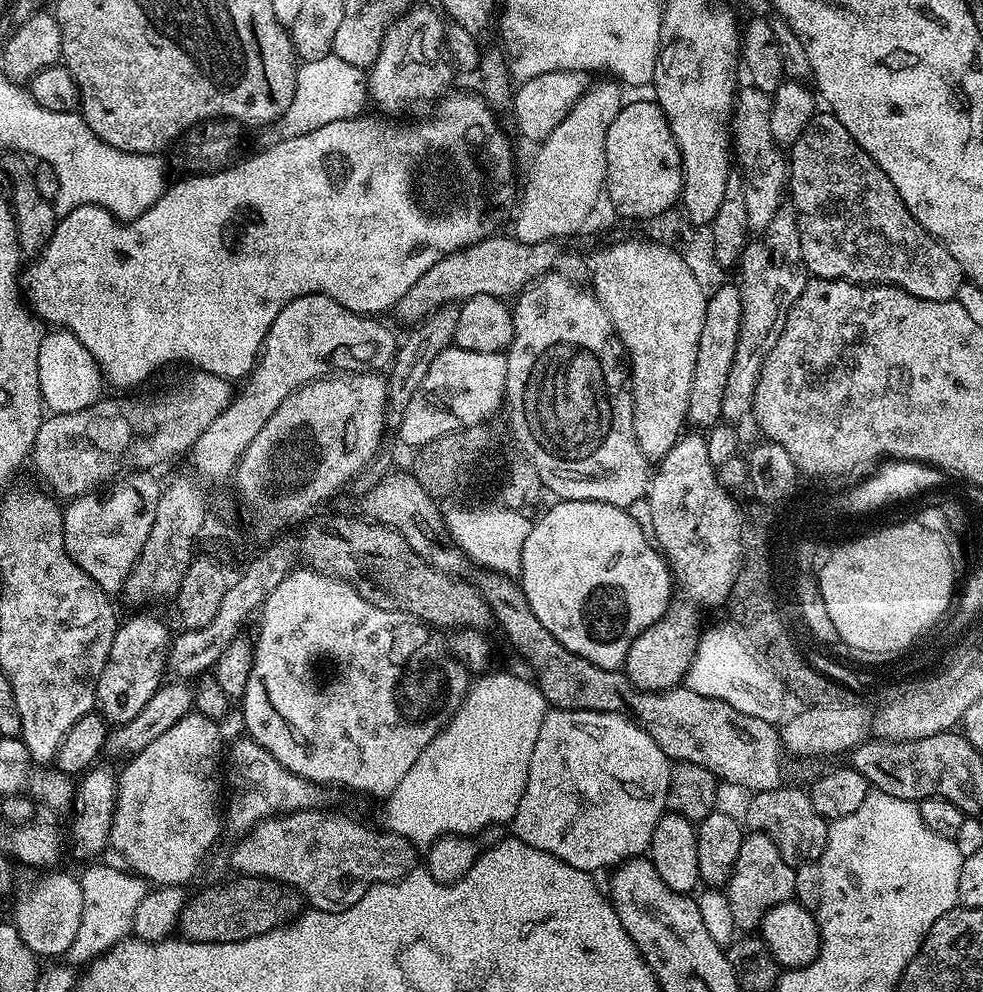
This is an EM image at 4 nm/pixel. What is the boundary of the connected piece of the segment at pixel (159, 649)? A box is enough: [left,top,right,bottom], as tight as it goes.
[96,616,170,725]

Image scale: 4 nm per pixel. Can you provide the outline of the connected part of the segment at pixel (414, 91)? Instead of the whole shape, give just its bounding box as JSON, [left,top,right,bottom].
[370,7,453,104]

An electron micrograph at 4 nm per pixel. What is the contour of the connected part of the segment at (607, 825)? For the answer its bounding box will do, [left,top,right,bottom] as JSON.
[510,708,672,874]

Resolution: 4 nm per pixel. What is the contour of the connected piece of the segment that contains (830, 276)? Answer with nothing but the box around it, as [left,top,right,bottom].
[788,110,966,300]

